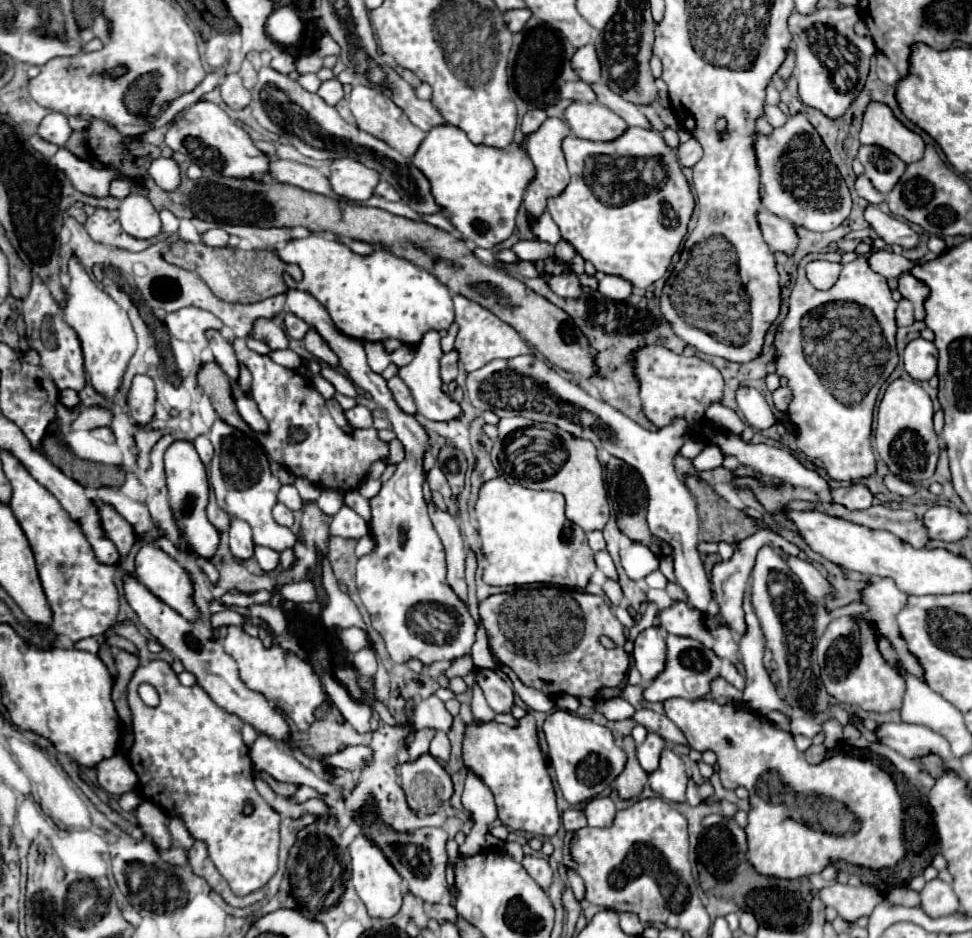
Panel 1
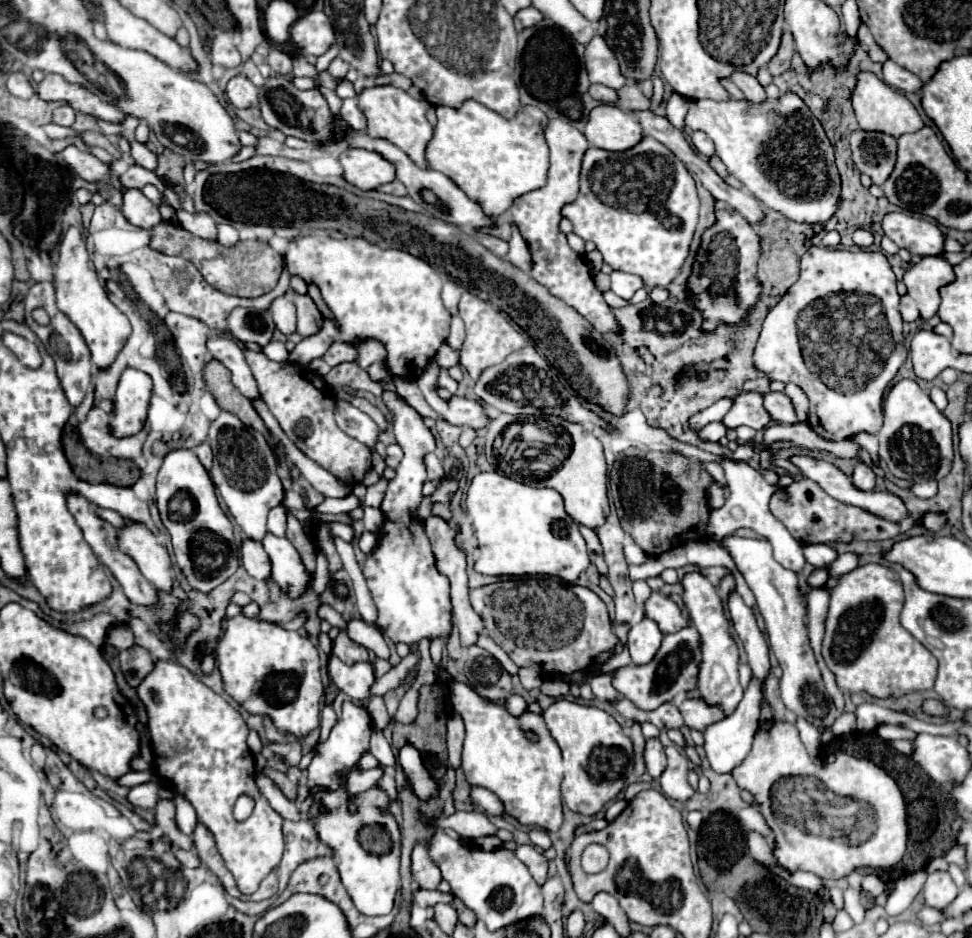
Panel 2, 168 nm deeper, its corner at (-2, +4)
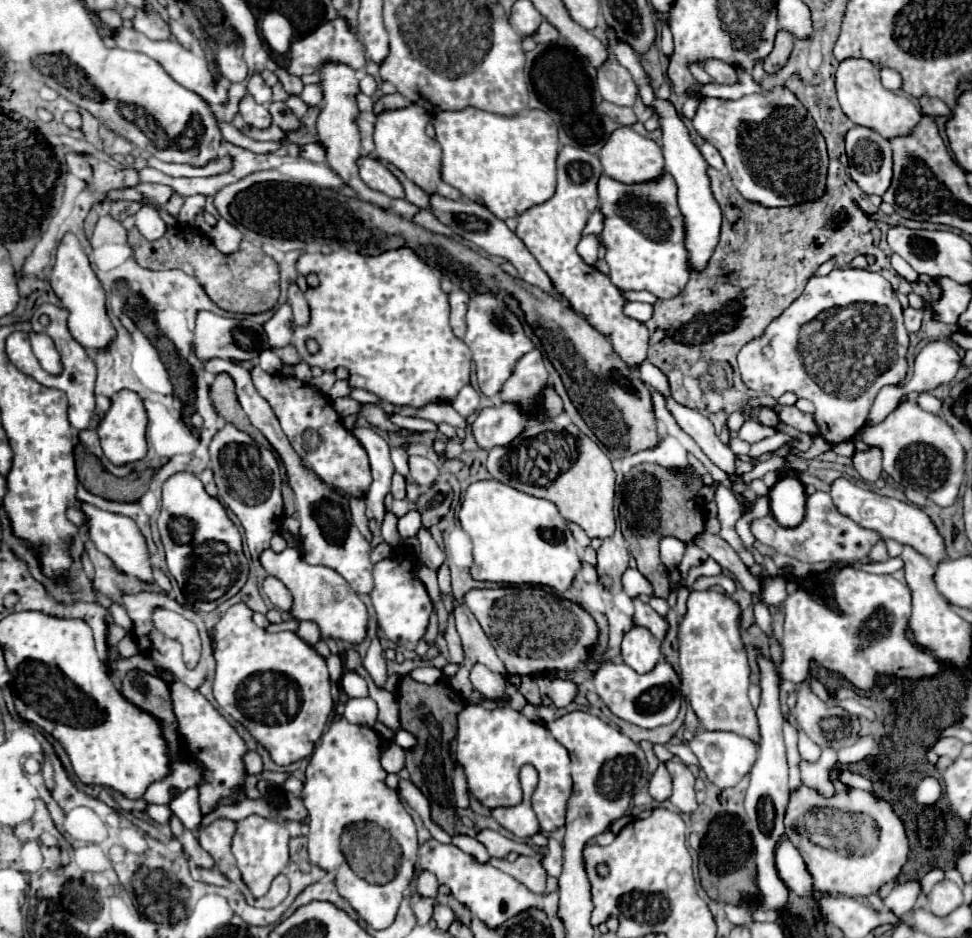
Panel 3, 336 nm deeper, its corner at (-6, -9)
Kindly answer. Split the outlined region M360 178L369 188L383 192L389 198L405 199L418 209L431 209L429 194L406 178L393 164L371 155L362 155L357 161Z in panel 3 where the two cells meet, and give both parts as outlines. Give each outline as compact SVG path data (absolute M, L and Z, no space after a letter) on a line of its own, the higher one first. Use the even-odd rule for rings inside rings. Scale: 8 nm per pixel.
M362 155L357 161L360 178L369 188L383 192L389 198L405 199L405 190L387 163L371 155Z
M387 163L387 168L398 177L405 190L405 200L408 200L411 204L418 206L418 209L431 209L429 194L426 194L422 188L419 188L406 178L403 172L400 172L398 168L394 167L393 164Z

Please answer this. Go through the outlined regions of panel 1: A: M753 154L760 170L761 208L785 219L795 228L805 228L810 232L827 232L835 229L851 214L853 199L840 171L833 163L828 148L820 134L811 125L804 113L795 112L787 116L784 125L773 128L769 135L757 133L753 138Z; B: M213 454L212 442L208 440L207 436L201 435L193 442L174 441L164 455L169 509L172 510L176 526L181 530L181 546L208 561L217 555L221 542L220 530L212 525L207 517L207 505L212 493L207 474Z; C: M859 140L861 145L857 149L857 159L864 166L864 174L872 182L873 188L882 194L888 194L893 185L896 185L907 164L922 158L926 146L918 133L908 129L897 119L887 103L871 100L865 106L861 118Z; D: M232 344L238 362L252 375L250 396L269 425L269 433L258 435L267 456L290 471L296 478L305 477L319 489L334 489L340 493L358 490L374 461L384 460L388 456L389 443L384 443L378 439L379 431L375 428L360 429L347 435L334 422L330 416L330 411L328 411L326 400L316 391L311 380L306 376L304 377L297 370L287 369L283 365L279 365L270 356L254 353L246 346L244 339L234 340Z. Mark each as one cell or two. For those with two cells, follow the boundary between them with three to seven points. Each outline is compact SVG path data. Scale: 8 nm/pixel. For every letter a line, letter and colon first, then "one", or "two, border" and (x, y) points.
A: one
B: two, border (193, 442), (192, 444), (199, 459), (207, 467)
C: two, border (861, 144), (877, 144), (887, 148), (906, 164)
D: one

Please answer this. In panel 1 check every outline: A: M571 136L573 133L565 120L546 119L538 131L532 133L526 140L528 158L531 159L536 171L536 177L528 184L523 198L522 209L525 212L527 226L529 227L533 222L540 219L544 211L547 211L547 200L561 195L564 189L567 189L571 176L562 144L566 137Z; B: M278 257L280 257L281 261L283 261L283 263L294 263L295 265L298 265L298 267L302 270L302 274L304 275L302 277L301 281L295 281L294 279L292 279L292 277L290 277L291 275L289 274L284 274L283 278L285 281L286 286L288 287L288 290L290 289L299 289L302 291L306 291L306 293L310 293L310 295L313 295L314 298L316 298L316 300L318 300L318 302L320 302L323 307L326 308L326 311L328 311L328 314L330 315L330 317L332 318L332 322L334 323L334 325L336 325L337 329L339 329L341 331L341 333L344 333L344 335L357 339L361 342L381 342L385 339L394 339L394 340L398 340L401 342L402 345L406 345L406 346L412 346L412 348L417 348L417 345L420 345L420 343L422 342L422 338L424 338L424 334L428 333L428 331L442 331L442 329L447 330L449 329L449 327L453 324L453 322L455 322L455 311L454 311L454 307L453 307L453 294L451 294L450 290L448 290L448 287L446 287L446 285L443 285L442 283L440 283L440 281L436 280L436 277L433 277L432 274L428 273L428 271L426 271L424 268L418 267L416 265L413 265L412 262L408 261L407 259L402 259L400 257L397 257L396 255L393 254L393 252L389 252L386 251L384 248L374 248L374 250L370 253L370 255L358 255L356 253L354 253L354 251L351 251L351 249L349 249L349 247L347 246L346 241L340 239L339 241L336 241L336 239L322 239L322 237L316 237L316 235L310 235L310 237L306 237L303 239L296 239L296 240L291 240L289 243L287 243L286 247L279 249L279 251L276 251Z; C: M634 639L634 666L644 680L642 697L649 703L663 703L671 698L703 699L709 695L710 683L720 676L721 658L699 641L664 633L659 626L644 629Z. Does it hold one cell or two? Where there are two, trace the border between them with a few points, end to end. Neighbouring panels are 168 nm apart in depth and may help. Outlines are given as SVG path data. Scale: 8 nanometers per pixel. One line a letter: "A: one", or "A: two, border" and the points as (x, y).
A: one
B: one
C: two, border (666, 634), (664, 636), (663, 668), (651, 680), (644, 683)

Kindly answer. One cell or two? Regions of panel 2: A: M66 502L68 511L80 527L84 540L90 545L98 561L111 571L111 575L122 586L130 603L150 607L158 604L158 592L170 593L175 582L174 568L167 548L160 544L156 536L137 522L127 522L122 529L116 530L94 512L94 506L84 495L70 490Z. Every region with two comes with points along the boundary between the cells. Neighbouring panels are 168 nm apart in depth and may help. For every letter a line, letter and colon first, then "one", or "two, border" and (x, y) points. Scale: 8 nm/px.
A: two, border (118, 530), (118, 547), (133, 560), (141, 574), (159, 591)

